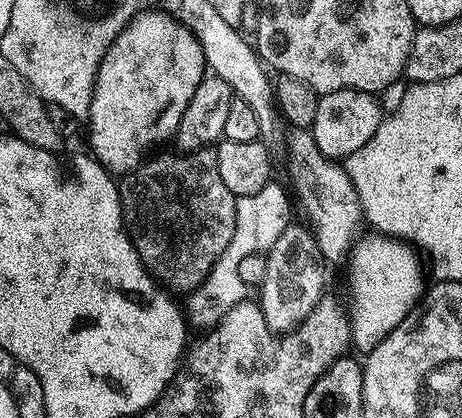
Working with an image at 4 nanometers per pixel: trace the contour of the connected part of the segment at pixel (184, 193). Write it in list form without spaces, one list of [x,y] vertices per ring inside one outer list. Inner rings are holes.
[[[206,147],[196,149],[194,153],[176,156],[146,160],[132,173],[126,173],[120,178],[121,216],[125,219],[125,227],[135,251],[154,278],[163,282],[170,290],[196,291],[205,282],[213,270],[213,264],[235,233],[237,198],[231,191],[227,191],[223,179],[219,179],[216,148]]]

